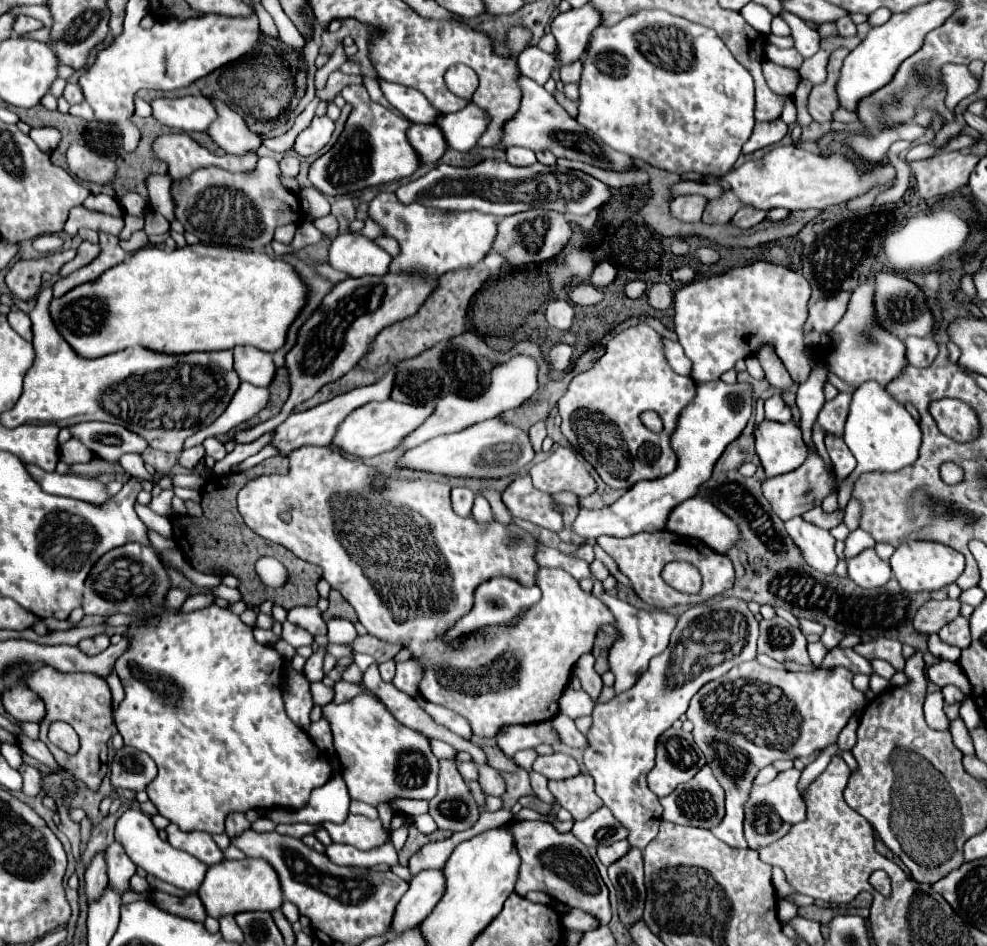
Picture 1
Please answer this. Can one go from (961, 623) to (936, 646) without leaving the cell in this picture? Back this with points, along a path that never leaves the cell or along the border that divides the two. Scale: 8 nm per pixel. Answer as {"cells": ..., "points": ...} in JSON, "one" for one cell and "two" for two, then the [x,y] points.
{"cells":"two","points":[[936,633],[939,636],[939,639],[941,639],[941,641],[960,647],[962,650]]}

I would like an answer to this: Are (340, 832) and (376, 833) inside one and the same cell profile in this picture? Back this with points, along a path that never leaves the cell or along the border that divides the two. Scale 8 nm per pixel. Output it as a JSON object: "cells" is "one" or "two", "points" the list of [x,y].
{"cells":"one","points":[[341,828],[347,830]]}

